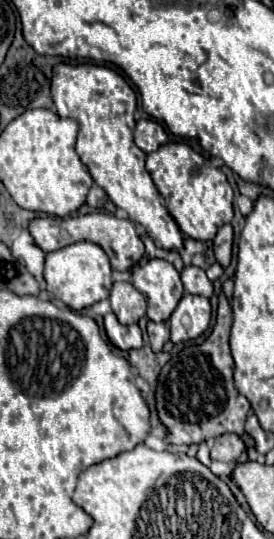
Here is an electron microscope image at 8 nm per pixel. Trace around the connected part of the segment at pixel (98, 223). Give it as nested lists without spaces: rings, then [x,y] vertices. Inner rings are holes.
[[[88,213],[88,215],[76,215],[76,217],[36,217],[28,223],[26,231],[32,235],[34,243],[44,251],[56,251],[62,247],[68,247],[78,241],[90,241],[104,249],[104,253],[110,259],[112,269],[116,271],[128,271],[132,269],[144,255],[144,243],[134,231],[134,225],[126,219],[118,219],[110,213]]]

